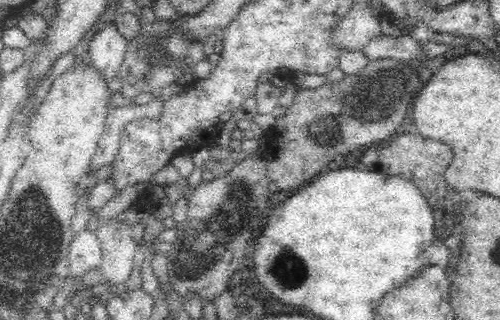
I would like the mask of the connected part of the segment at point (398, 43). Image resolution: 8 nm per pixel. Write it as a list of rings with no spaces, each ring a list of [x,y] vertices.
[[[382,33],[374,35],[358,50],[368,62],[382,58],[413,61],[424,54],[422,44],[409,35],[393,36]]]

